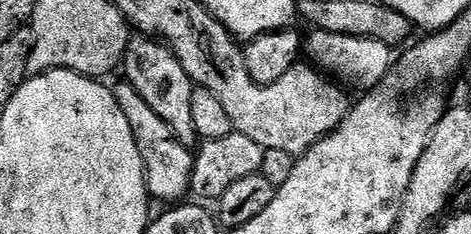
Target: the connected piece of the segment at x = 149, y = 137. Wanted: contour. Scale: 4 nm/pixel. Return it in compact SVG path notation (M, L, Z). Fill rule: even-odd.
M127 81L115 84L116 100L122 105L122 113L126 113L126 121L130 121L130 129L134 129L134 141L138 141L138 153L142 153L144 162L144 176L148 182L148 194L153 200L156 199L180 199L189 194L192 185L192 161L193 152L187 151L179 143L177 132L172 130L146 101Z

